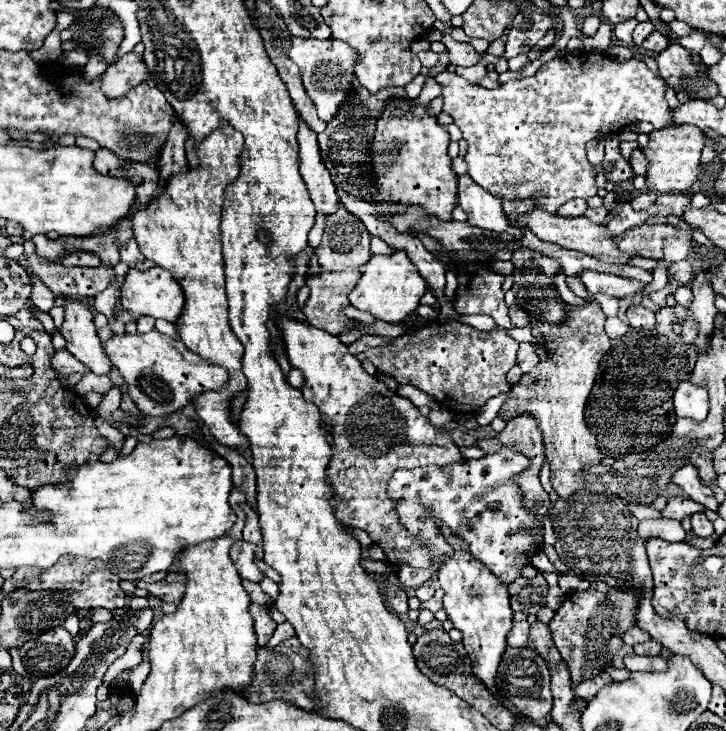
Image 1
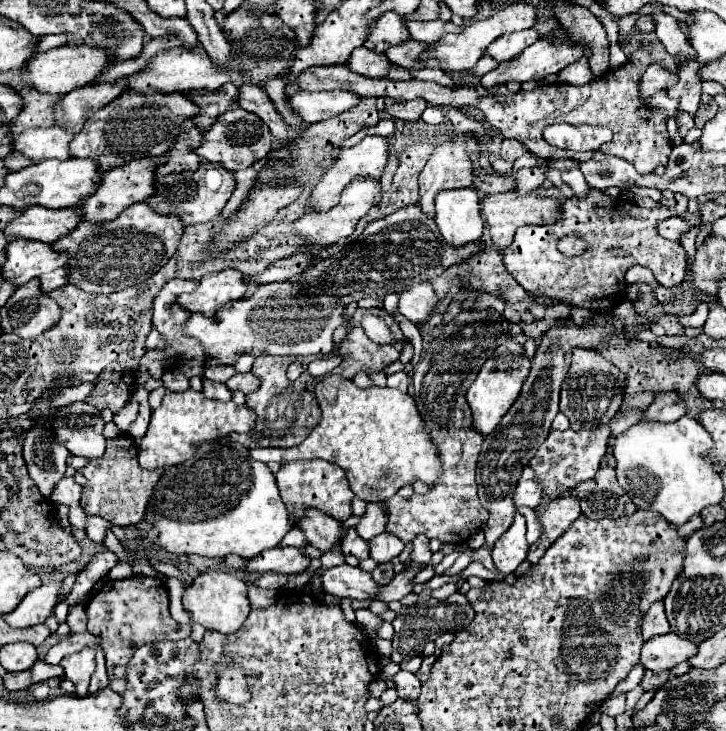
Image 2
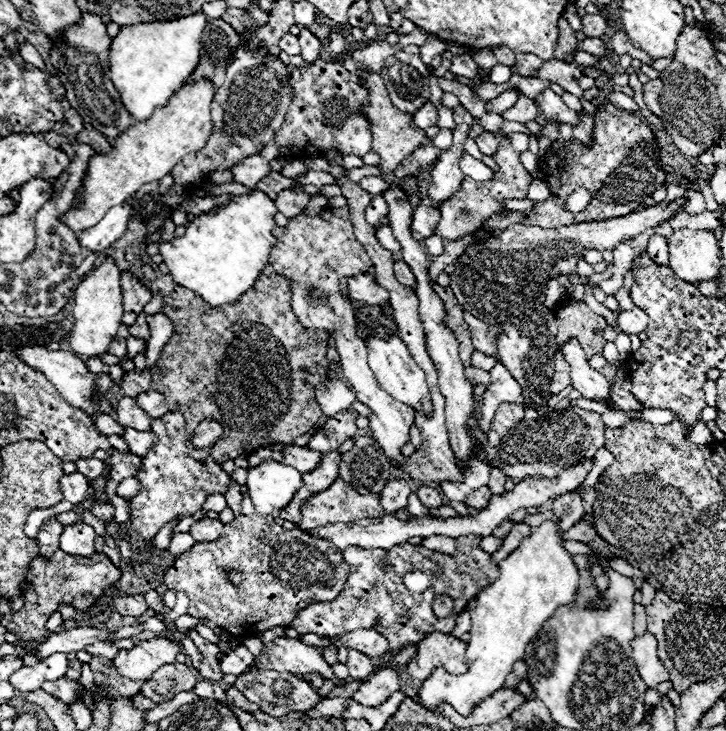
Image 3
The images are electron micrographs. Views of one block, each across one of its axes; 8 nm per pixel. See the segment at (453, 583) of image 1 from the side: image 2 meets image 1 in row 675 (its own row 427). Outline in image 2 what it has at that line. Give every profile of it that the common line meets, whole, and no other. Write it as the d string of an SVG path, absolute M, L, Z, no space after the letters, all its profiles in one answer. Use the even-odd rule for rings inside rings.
M508 340L500 348L496 348L494 356L484 362L482 370L478 372L478 378L472 382L472 386L466 392L466 400L472 408L472 418L474 418L474 428L480 434L490 434L496 430L500 418L510 410L514 400L520 394L520 388L530 372L530 360L524 354L524 348L516 344L514 340Z

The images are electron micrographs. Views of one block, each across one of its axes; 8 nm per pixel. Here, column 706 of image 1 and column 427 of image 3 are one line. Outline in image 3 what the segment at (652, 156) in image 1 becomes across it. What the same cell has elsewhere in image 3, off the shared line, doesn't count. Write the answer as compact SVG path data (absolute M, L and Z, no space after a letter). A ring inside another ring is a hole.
M364 70L362 72L362 86L368 90L368 102L362 106L360 114L370 122L370 132L372 132L372 152L380 156L380 166L388 172L392 172L404 158L408 158L416 148L426 146L428 138L424 132L416 130L412 126L412 116L396 110L388 98L388 92L384 90L384 82L378 72Z

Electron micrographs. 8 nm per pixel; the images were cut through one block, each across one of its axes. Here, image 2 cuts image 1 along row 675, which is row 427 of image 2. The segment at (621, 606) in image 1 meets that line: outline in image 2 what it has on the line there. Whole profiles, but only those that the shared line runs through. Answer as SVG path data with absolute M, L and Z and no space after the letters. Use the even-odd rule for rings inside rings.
M576 348L572 354L572 364L562 384L560 412L568 416L572 430L590 430L608 424L622 406L626 388L626 376L614 364L610 364L600 352Z

